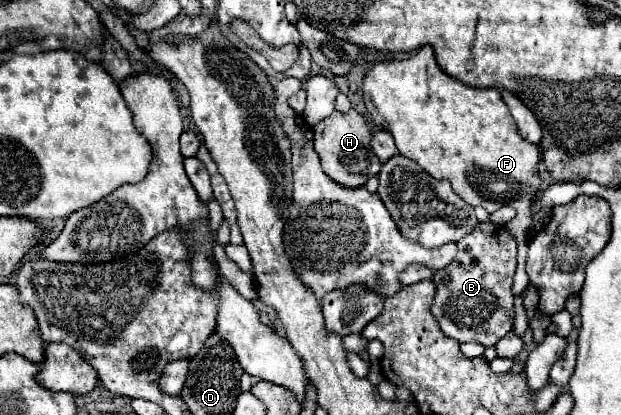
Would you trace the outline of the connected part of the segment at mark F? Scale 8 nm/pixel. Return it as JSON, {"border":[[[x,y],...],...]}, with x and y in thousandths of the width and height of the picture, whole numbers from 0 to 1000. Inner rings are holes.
{"border":[[[680,111],[654,145],[605,149],[593,164],[583,202],[586,255],[599,299],[625,313],[634,328],[638,357],[647,376],[667,386],[683,414],[702,434],[721,434],[728,458],[757,496],[776,496],[799,511],[821,492],[834,516],[853,516],[853,477],[870,458],[870,357],[837,333],[831,299],[799,212],[760,212],[715,178],[702,154],[696,111]]]}

